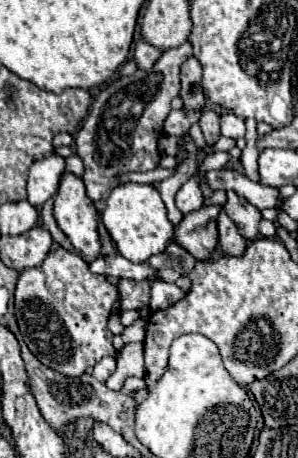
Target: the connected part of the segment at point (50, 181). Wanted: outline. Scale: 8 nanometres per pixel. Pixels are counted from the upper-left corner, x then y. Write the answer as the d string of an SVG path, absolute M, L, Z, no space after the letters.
M54 153L54 157L36 161L30 167L30 175L28 175L30 205L40 207L44 201L48 201L56 193L58 181L60 181L64 169L66 169L66 161L64 161L64 157L60 157L56 153Z

